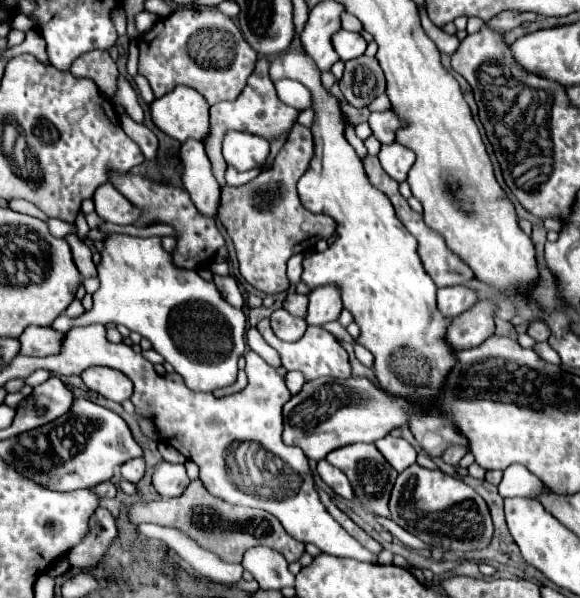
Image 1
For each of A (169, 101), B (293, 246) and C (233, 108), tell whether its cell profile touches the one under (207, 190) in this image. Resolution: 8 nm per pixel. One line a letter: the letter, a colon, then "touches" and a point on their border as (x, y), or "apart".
A: touches (192, 138)
B: touches (219, 201)
C: touches (211, 165)

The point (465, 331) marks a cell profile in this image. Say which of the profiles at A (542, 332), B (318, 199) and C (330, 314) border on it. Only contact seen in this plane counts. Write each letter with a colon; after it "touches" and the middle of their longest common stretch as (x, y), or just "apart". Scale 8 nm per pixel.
A: apart
B: touches (444, 338)
C: apart

